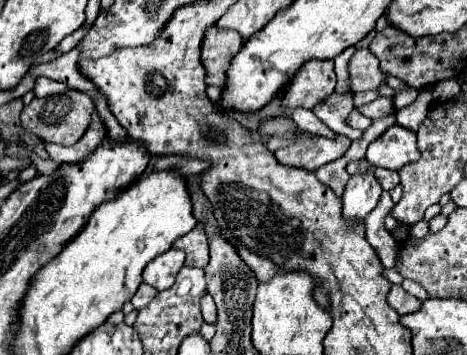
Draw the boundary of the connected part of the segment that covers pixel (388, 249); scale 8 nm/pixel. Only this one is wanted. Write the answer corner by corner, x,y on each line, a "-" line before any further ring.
383,191
381,199
379,199
379,205
365,217
365,235
367,235
367,241
377,251
377,257
379,257
379,261
381,261
383,267
393,267
393,263
395,263
397,241
383,227
383,219
393,209
393,205
395,203
391,201
389,191

